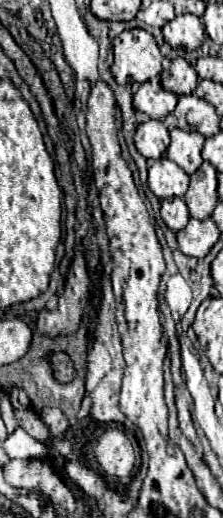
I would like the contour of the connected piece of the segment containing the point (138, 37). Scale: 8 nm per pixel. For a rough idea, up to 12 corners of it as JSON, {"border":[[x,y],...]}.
{"border":[[145,29],[113,41],[111,73],[119,85],[161,73],[163,55]]}

